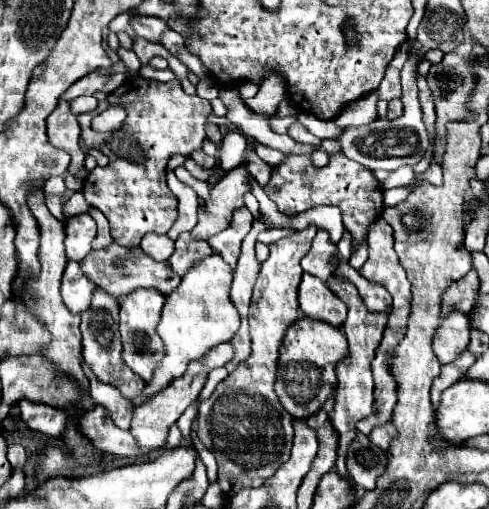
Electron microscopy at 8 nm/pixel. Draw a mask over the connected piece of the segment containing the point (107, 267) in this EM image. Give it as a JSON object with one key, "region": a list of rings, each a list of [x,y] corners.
{"region":[[[115,242],[99,252],[91,252],[85,260],[81,260],[81,268],[99,288],[103,288],[113,298],[121,298],[133,292],[135,288],[157,288],[163,294],[167,294],[181,282],[181,276],[177,276],[165,262],[153,262],[151,256],[143,254],[141,246],[123,248]]]}

